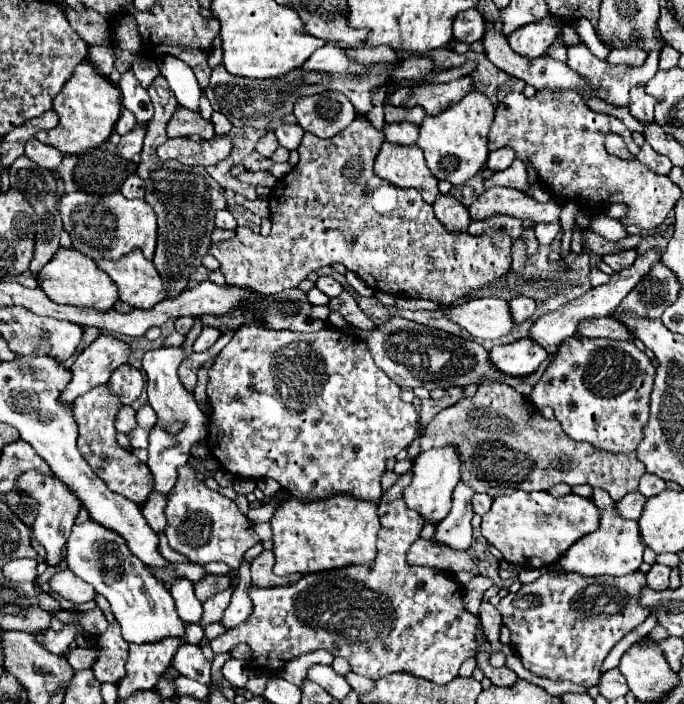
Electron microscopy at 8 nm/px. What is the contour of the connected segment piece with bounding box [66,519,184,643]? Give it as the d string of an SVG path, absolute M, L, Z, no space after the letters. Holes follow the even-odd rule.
M90 519L80 525L74 525L66 541L66 563L76 577L90 583L96 589L96 593L102 593L108 599L110 609L122 627L122 637L128 643L154 643L170 635L182 637L184 623L178 619L174 611L174 599L170 591L164 587L164 583L158 583L158 579L136 555L132 555L120 533L100 527ZM102 543L114 545L120 553L118 563L112 569L104 569L100 553Z

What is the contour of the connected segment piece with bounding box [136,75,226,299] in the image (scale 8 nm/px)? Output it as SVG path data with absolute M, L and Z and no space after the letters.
M158 75L152 81L148 93L156 111L148 123L146 147L142 149L142 161L138 163L136 173L144 179L146 201L154 205L158 217L158 245L152 261L166 285L166 299L174 299L188 289L190 275L202 265L202 257L210 251L210 235L216 229L214 217L220 209L226 209L226 197L224 189L206 173L204 167L186 167L174 161L160 161L156 157L156 147L166 141L166 123L176 109L176 97L164 75Z

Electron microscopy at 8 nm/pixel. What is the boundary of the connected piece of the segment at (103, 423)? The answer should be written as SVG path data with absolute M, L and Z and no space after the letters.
M98 385L92 391L80 395L74 401L74 407L78 413L78 449L82 457L88 461L92 471L108 485L110 491L120 493L138 505L144 505L154 489L154 475L146 463L142 463L134 453L122 449L116 441L116 415L124 407L120 397L108 385Z

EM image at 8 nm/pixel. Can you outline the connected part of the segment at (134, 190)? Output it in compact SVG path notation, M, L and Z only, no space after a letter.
M128 175L128 179L124 181L122 189L120 189L126 197L134 199L134 197L144 197L144 183L138 175Z

